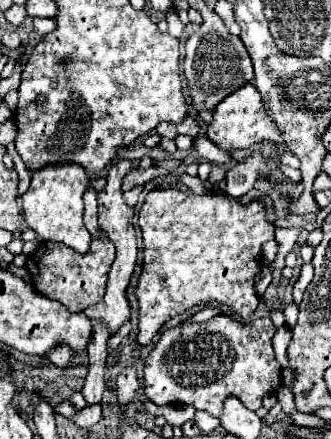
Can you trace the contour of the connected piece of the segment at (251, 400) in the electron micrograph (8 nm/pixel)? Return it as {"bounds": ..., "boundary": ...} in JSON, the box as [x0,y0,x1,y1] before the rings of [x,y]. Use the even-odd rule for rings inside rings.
{"bounds":[145,317,281,417],"boundary":[[[213,317],[199,325],[177,325],[161,335],[145,359],[145,395],[155,405],[193,405],[213,417],[219,417],[225,397],[235,395],[255,411],[261,407],[265,395],[281,387],[281,367],[271,345],[273,335],[275,327],[269,317],[249,323],[239,323],[231,317]]]}

